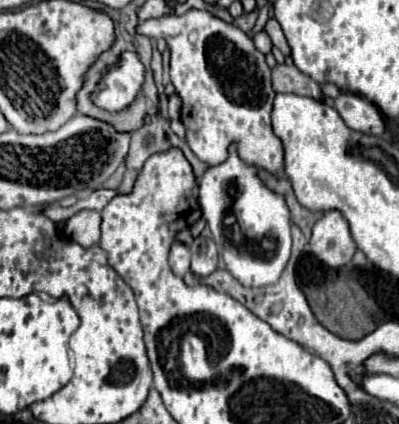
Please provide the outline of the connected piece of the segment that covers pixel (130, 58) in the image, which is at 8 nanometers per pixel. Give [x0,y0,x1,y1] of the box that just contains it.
[92,51,146,113]

